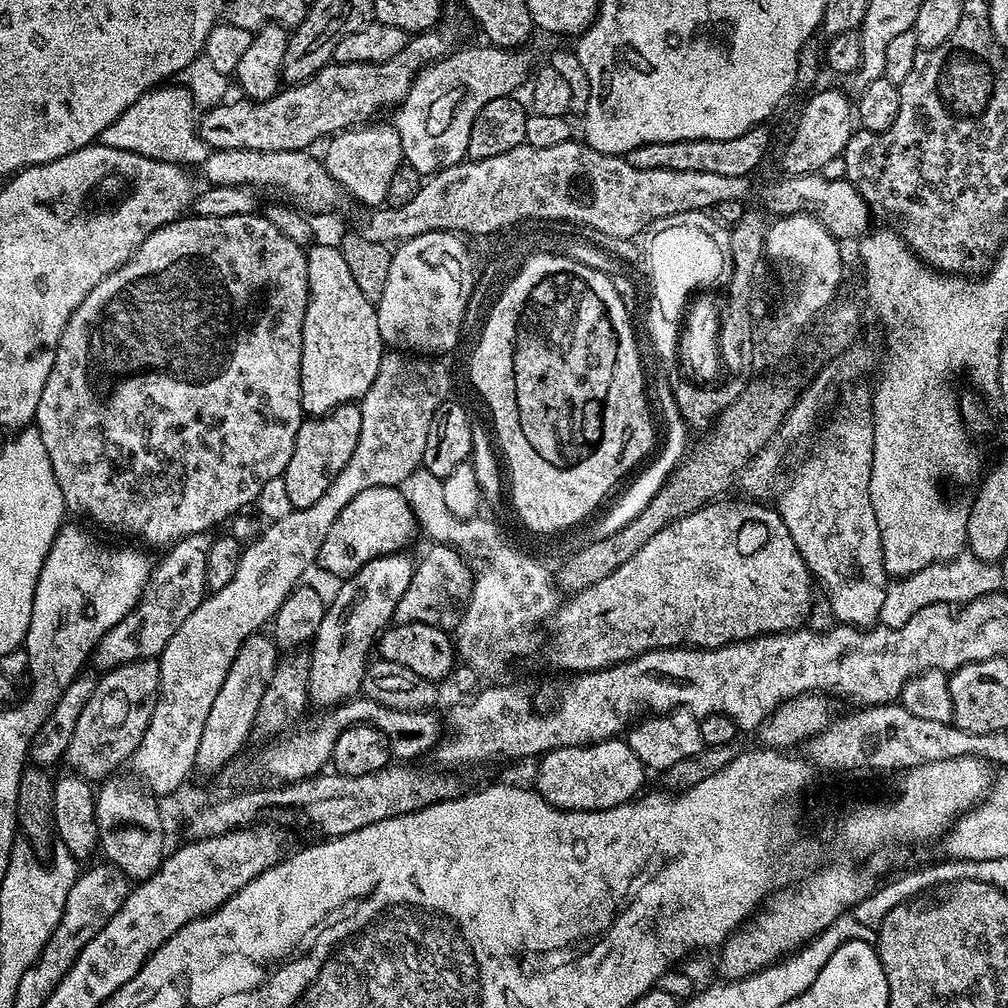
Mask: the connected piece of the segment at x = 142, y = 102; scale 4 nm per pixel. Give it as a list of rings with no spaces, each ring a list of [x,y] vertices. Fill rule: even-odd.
[[[157,86],[150,92],[140,96],[138,102],[131,104],[120,117],[112,122],[100,135],[99,143],[110,146],[114,150],[126,150],[134,154],[142,154],[146,158],[161,160],[167,164],[203,165],[204,160],[210,155],[210,149],[200,137],[200,126],[198,123],[198,105],[187,87],[168,88],[172,86]]]

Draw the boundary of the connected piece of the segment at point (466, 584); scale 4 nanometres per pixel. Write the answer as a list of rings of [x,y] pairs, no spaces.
[[[451,544],[431,545],[432,549],[412,570],[412,581],[396,607],[395,623],[429,624],[445,630],[455,629],[469,600],[472,598],[474,573],[468,561]]]

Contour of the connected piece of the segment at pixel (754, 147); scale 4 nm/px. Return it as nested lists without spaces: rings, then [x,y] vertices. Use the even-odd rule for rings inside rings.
[[[757,126],[740,136],[725,140],[679,140],[638,146],[626,154],[630,166],[638,170],[698,170],[702,174],[722,174],[726,178],[751,177],[768,152],[767,127]]]

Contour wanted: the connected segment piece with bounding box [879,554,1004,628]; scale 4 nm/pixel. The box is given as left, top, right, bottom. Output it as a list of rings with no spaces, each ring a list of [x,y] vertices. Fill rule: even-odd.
[[[956,554],[947,562],[931,564],[909,576],[893,579],[886,590],[886,596],[882,598],[882,610],[880,611],[879,623],[885,628],[897,628],[906,622],[910,622],[910,618],[914,614],[918,614],[918,610],[922,610],[926,606],[934,606],[935,604],[959,606],[967,604],[970,600],[976,600],[980,596],[991,596],[999,593],[1003,589],[1000,587],[1004,584],[1004,576],[996,568],[999,567],[995,563],[979,560],[974,555]]]

